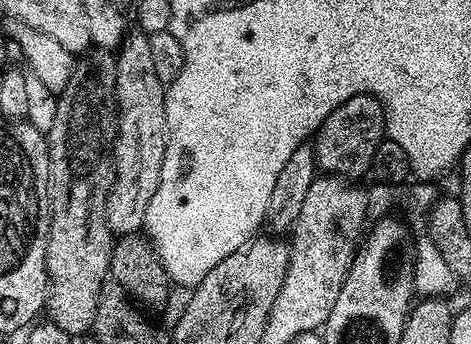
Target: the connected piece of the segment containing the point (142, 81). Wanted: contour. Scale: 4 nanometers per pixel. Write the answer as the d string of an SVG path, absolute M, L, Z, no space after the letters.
M134 31L122 42L116 53L118 66L116 67L116 87L114 88L114 99L116 102L116 136L114 138L114 186L108 195L106 204L106 222L111 233L115 235L137 234L145 226L146 212L152 205L152 195L156 195L158 184L160 183L160 167L164 163L164 151L166 150L166 86L162 84L160 78L156 75L156 66L152 61L152 47L147 34L141 31Z

